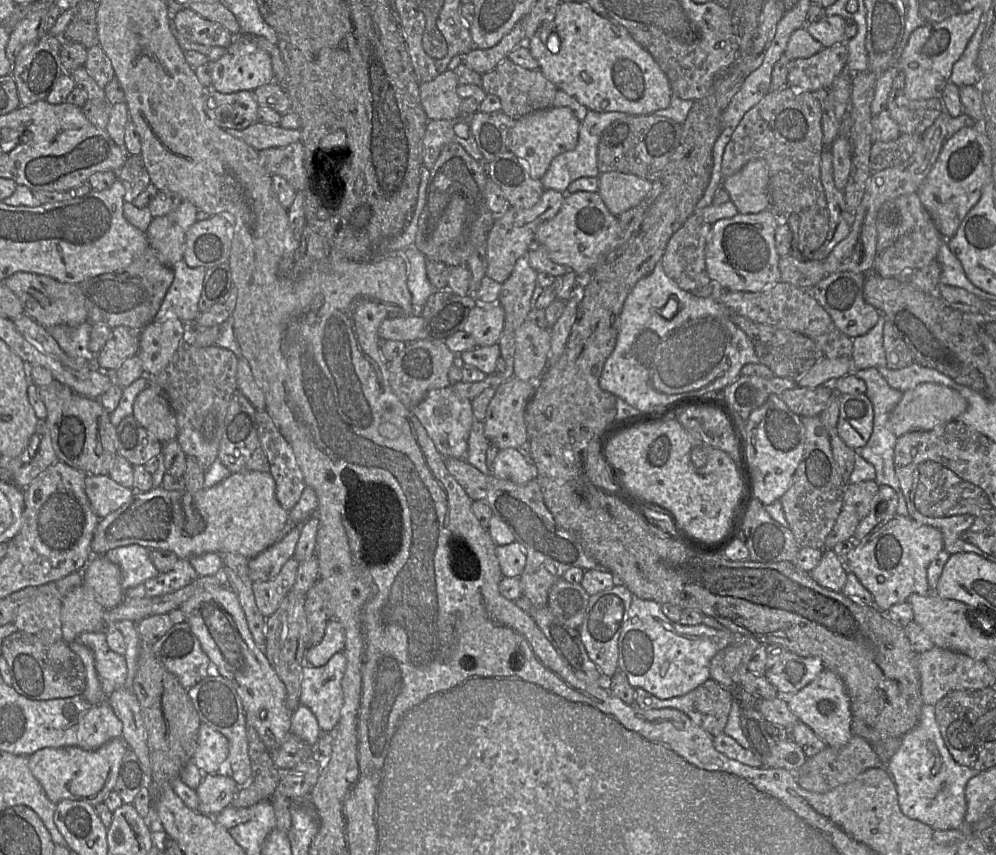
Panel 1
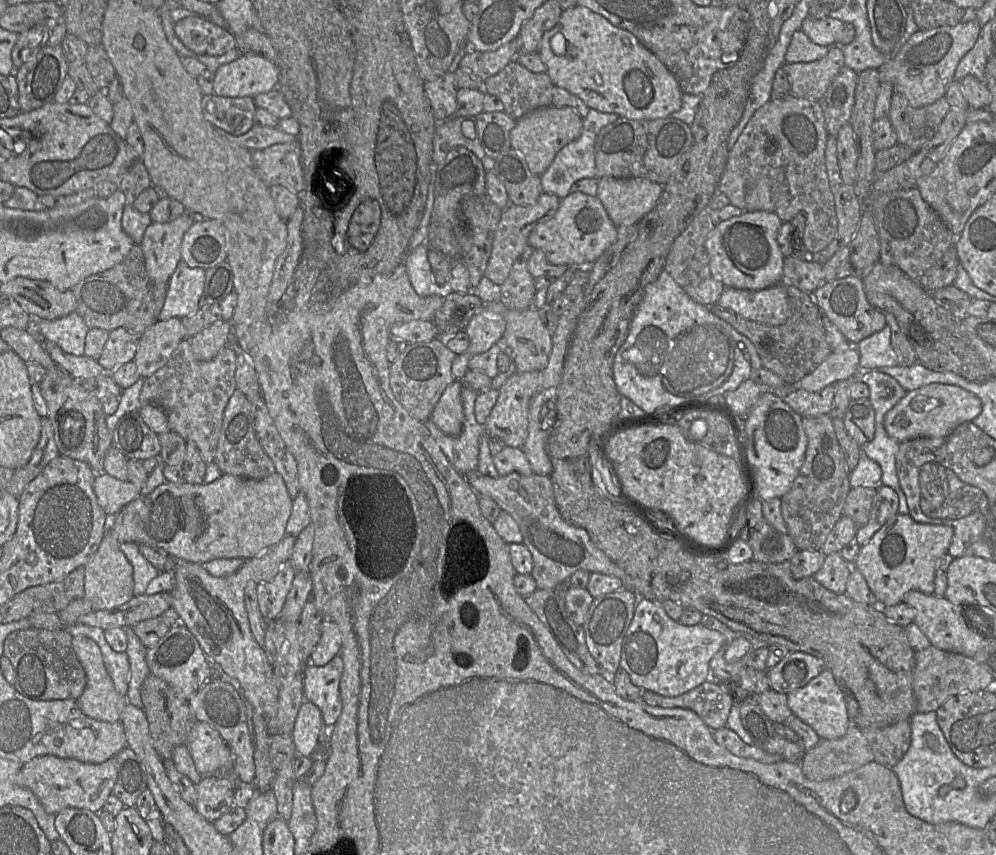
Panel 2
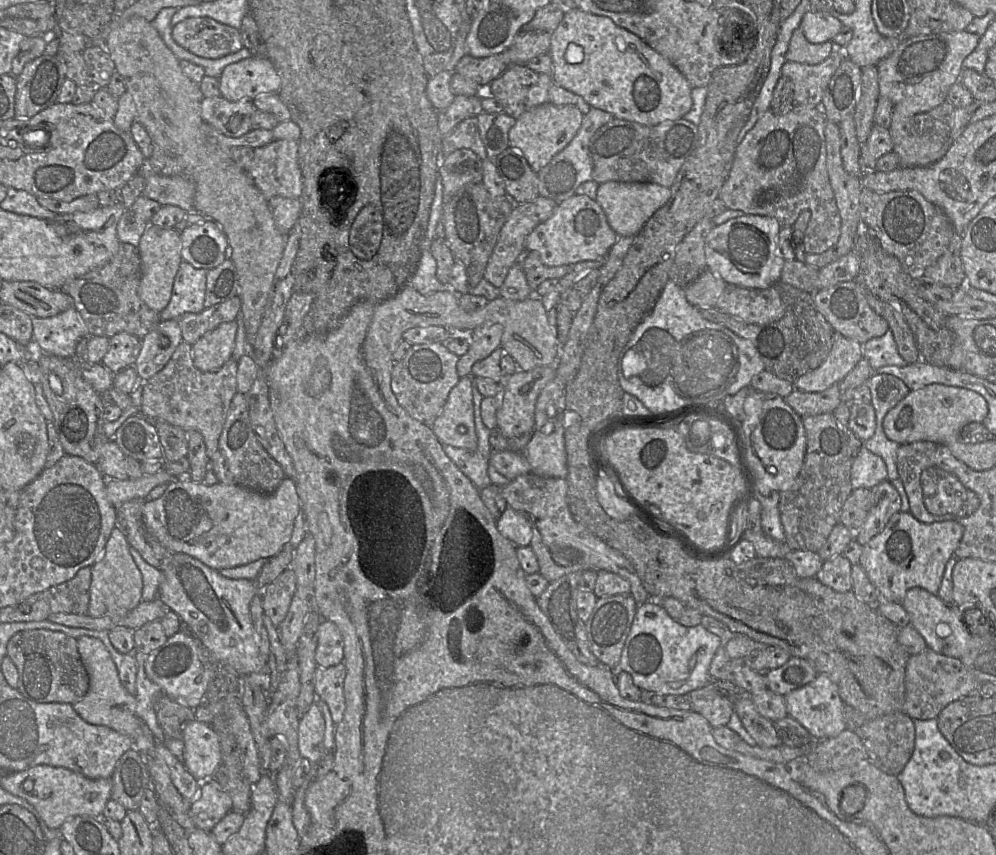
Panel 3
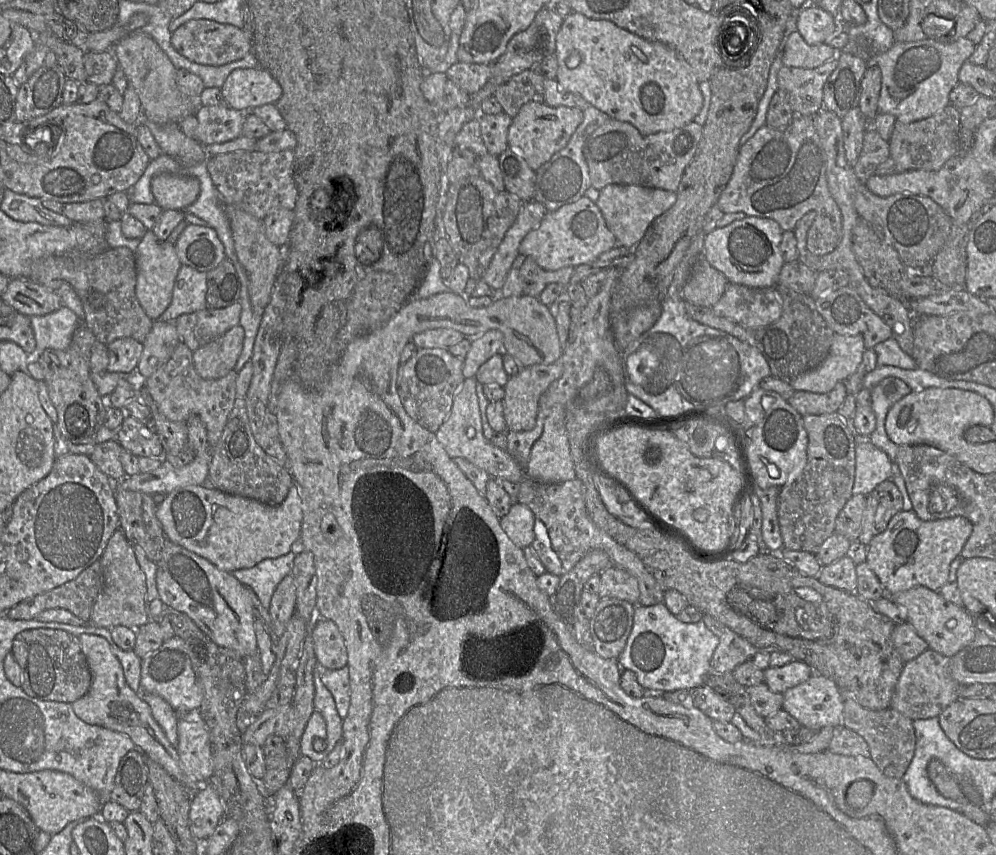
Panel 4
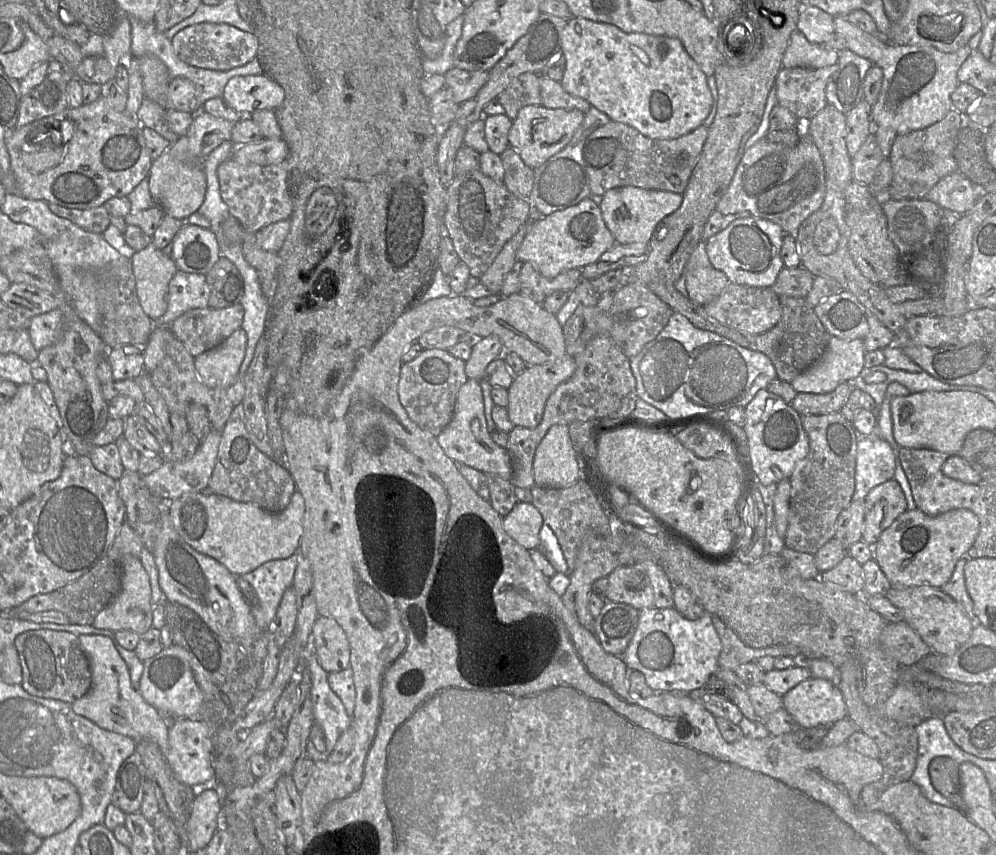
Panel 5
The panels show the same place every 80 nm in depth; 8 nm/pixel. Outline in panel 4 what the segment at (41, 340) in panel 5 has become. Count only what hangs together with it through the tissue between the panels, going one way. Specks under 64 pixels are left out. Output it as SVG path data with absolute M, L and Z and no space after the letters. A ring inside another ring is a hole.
M63 305L52 313L30 319L38 351L66 349L74 332L83 325L76 314Z

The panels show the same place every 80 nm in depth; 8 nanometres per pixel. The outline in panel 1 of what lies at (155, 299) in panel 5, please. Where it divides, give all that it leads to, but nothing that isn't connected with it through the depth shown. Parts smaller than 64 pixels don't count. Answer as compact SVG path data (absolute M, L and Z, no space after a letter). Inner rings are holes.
M182 200L174 211L152 218L145 234L161 264L173 270L173 265L183 259L185 236L197 221L197 212L195 205Z

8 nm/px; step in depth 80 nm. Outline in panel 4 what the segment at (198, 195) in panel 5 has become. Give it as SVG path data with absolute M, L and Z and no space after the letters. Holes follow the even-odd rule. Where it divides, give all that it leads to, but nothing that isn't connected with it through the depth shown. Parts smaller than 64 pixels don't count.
M201 105L194 114L197 127L193 138L204 146L234 140L242 135L243 123L248 113L253 112L235 110L228 105ZM169 173L154 176L150 188L162 210L183 211L197 199L200 191L197 179Z

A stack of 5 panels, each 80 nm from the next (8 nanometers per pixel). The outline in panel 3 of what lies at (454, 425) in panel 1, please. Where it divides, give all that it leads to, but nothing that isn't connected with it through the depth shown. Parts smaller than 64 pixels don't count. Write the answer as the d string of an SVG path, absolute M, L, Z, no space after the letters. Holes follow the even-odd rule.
M472 386L475 430L478 439L477 449L469 451L463 448L453 447L442 444L445 454L456 464L463 474L478 488L484 489L490 484L488 477L489 458L492 448L489 444L491 430L489 430L481 417L481 402L483 396L480 394L477 386Z

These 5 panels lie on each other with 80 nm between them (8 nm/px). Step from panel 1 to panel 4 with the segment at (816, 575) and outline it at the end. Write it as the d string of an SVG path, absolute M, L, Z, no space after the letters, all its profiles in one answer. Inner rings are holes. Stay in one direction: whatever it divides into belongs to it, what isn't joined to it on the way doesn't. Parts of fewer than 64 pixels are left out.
M846 555L833 563L823 565L816 577L824 585L856 593L856 564Z

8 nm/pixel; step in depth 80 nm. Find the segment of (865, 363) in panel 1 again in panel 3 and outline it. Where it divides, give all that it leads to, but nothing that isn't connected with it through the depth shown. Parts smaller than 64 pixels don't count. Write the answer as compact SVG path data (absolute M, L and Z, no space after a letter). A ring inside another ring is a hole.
M889 329L883 336L872 338L862 345L862 357L867 359L873 371L883 366L906 366L901 357L893 333Z

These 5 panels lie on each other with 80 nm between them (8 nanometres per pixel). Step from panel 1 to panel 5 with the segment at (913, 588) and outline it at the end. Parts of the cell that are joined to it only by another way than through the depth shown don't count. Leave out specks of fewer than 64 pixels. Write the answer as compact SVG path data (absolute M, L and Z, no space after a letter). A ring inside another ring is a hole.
M918 508L905 511L881 533L878 541L873 546L873 559L878 563L892 588L909 588L920 585L941 588L949 581L957 561L966 556L975 542L979 528L980 524L977 516L972 511L964 508L953 509L935 517L927 516Z

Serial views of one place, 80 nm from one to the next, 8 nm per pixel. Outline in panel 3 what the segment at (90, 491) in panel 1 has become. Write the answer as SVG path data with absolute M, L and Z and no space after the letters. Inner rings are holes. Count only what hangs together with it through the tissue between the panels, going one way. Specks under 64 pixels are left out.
M161 469L155 474L143 474L138 479L107 479L106 493L109 501L118 508L133 499L146 499L149 492L158 485L169 484L178 478Z

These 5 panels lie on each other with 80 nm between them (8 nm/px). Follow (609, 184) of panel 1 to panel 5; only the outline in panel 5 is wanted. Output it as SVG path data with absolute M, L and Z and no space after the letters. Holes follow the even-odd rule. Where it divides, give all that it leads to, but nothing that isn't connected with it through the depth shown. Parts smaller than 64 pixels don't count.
M635 186L610 189L601 196L599 204L603 220L614 236L616 243L649 243L655 228L666 216L678 210L682 204L682 194L648 190Z

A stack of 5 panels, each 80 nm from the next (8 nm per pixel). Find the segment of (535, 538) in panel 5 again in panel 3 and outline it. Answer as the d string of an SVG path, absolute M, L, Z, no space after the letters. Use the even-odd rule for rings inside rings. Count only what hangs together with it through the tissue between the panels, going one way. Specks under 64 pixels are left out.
M507 507L496 521L498 531L516 547L529 546L532 539L532 523L519 511Z

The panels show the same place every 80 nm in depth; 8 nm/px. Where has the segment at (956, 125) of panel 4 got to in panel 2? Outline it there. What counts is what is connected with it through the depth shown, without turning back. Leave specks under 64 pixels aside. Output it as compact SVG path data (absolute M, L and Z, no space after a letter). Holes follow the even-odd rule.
M894 91L889 119L897 136L897 143L919 151L936 134L940 124L951 109L942 97L930 105L912 107L905 96Z

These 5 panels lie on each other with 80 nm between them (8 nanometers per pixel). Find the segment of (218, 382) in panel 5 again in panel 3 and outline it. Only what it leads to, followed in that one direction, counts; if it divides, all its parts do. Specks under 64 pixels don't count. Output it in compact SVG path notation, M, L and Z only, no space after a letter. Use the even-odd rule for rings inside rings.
M235 320L218 325L192 345L194 366L202 372L218 371L231 357L238 324Z

